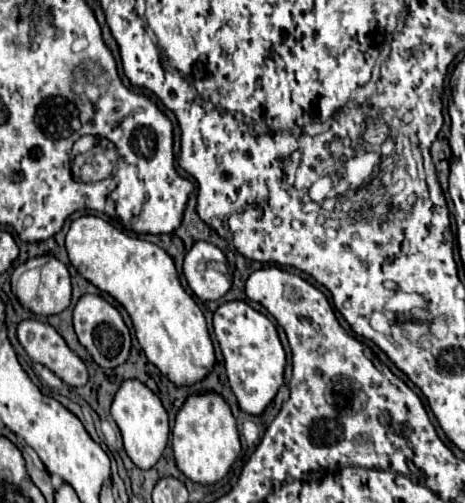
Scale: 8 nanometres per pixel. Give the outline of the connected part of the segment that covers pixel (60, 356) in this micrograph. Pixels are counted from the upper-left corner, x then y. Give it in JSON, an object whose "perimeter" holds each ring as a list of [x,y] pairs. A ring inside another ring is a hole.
{"perimeter":[[[23,320],[17,326],[17,338],[29,358],[47,366],[69,386],[85,386],[89,372],[85,362],[67,346],[61,334],[47,322]]]}

